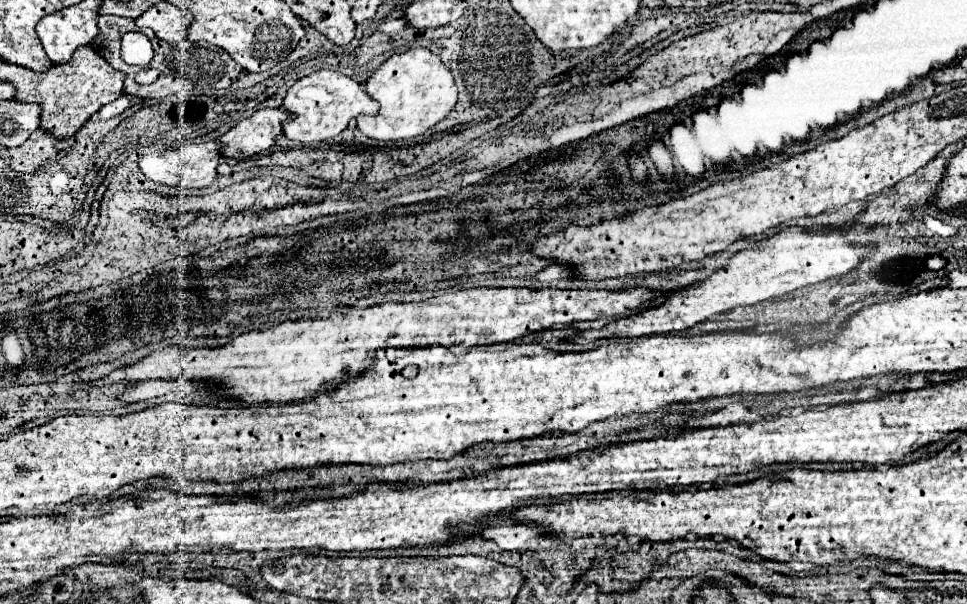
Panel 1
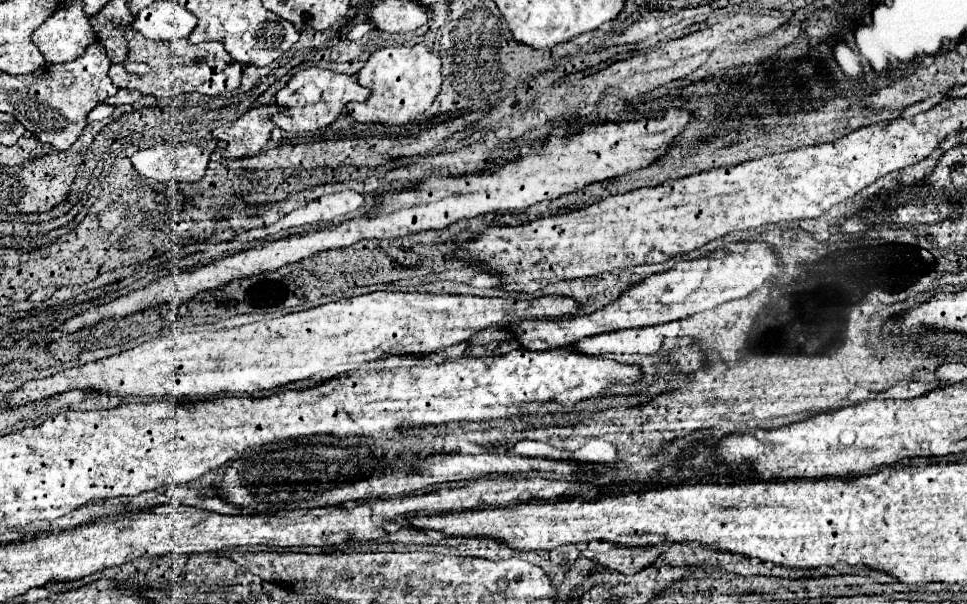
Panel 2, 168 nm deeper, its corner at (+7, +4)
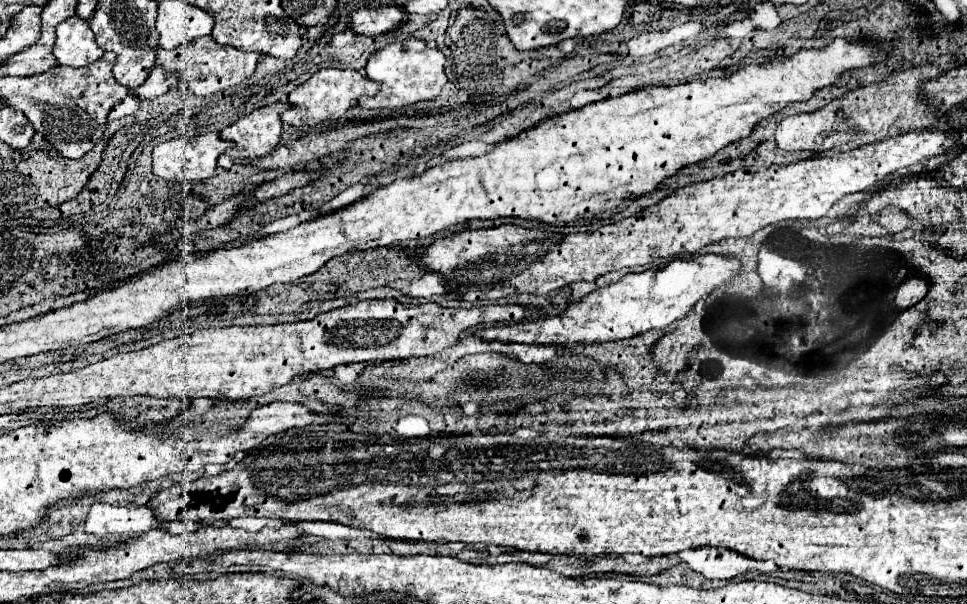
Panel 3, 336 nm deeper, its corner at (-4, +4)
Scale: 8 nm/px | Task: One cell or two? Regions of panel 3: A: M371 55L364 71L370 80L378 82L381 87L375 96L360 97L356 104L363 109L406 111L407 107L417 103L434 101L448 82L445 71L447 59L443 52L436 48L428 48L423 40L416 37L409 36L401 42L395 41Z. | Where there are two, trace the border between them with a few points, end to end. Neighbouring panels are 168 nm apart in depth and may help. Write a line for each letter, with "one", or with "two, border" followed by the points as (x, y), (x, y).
A: one

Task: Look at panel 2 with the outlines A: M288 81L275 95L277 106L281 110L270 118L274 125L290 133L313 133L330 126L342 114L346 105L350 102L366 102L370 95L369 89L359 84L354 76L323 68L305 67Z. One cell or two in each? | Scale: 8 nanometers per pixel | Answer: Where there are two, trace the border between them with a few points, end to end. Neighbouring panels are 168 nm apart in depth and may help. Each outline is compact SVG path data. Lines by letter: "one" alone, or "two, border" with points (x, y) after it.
A: one

